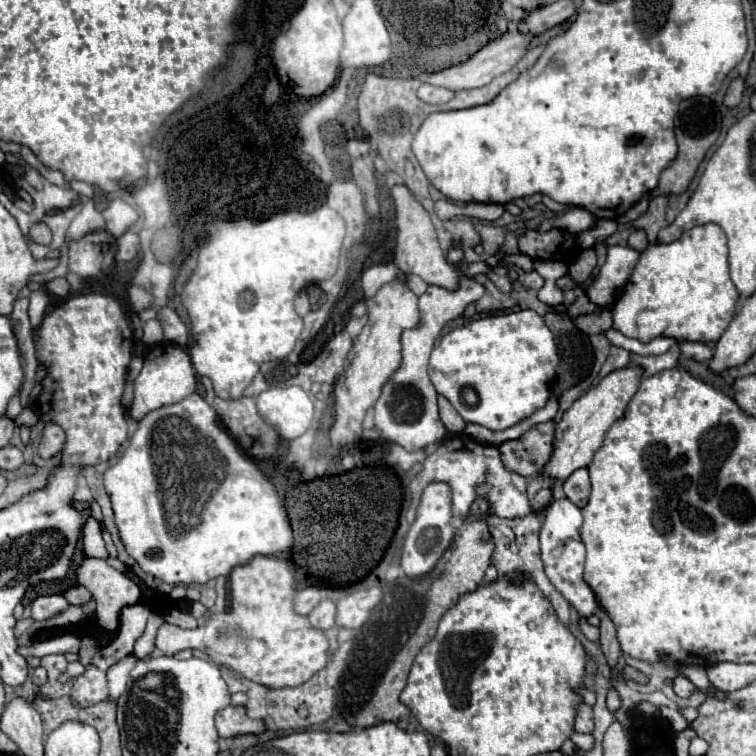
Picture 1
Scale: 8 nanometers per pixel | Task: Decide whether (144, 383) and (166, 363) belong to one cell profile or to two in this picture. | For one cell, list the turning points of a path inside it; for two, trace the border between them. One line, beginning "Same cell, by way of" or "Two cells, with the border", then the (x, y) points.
Same cell, by way of (157, 373)

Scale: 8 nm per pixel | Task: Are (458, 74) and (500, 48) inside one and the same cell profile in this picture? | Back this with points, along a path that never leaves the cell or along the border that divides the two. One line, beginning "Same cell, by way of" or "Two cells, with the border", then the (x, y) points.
Same cell, by way of (478, 60)

